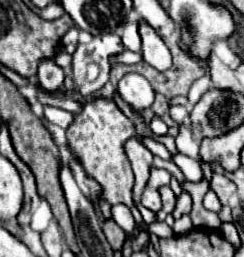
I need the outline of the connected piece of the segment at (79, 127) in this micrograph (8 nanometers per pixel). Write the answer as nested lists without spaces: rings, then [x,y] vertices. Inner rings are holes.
[[[95,99],[83,105],[83,111],[75,115],[75,121],[67,129],[67,143],[83,165],[87,177],[95,179],[101,185],[101,199],[95,199],[103,219],[111,217],[111,207],[117,203],[125,203],[131,207],[131,189],[133,189],[133,171],[125,157],[123,143],[135,135],[135,127],[131,119],[115,105],[111,99]]]

